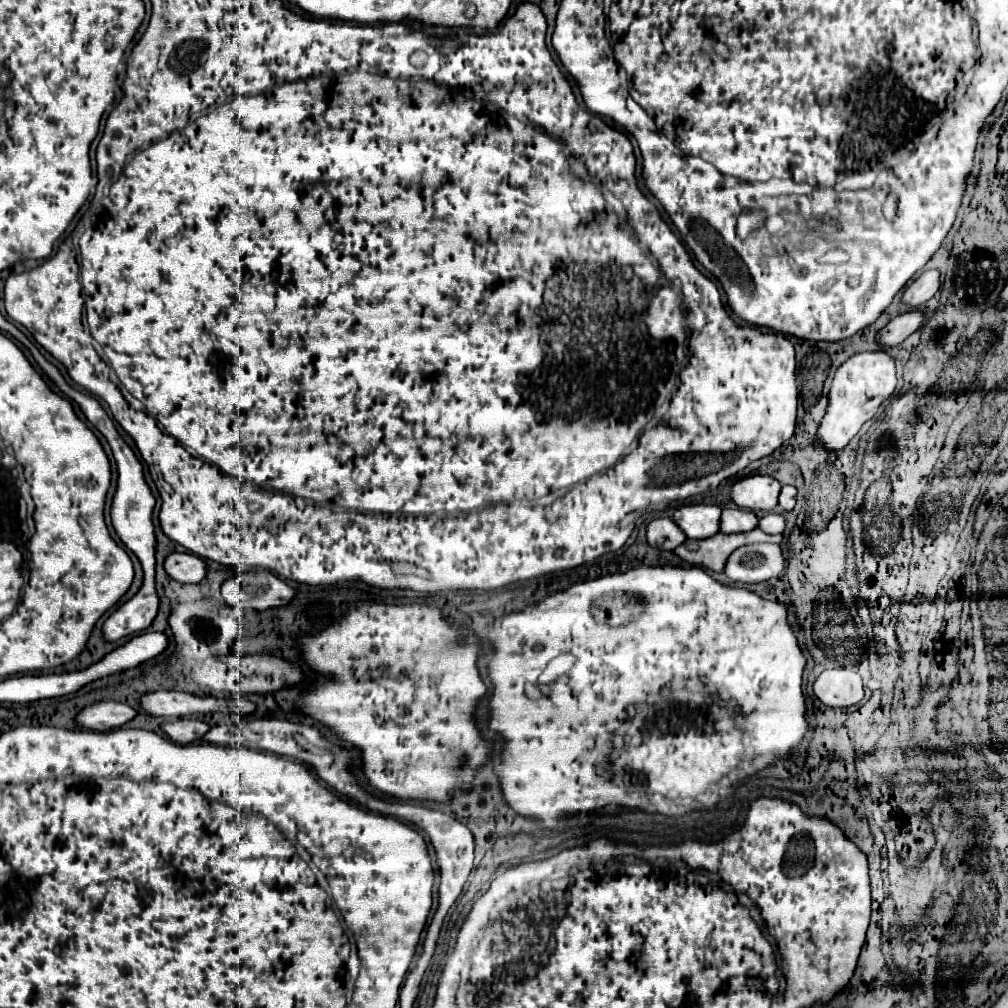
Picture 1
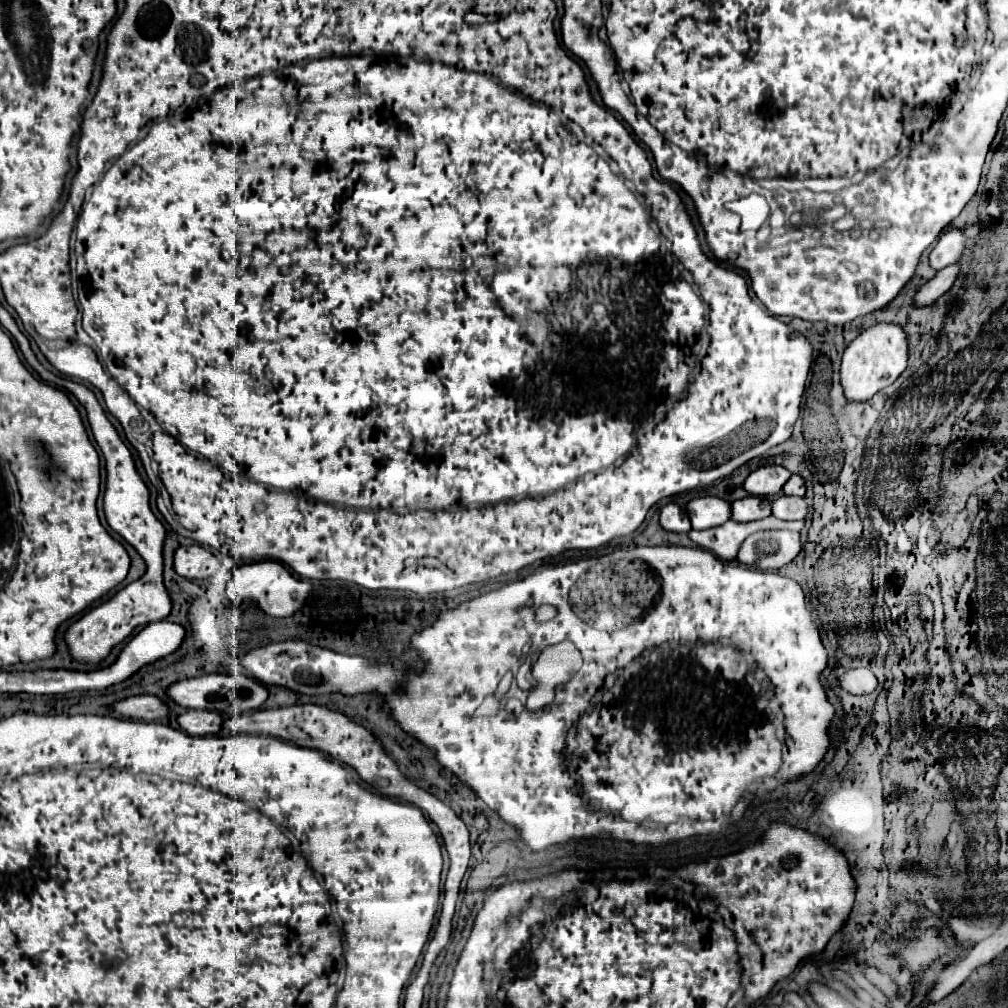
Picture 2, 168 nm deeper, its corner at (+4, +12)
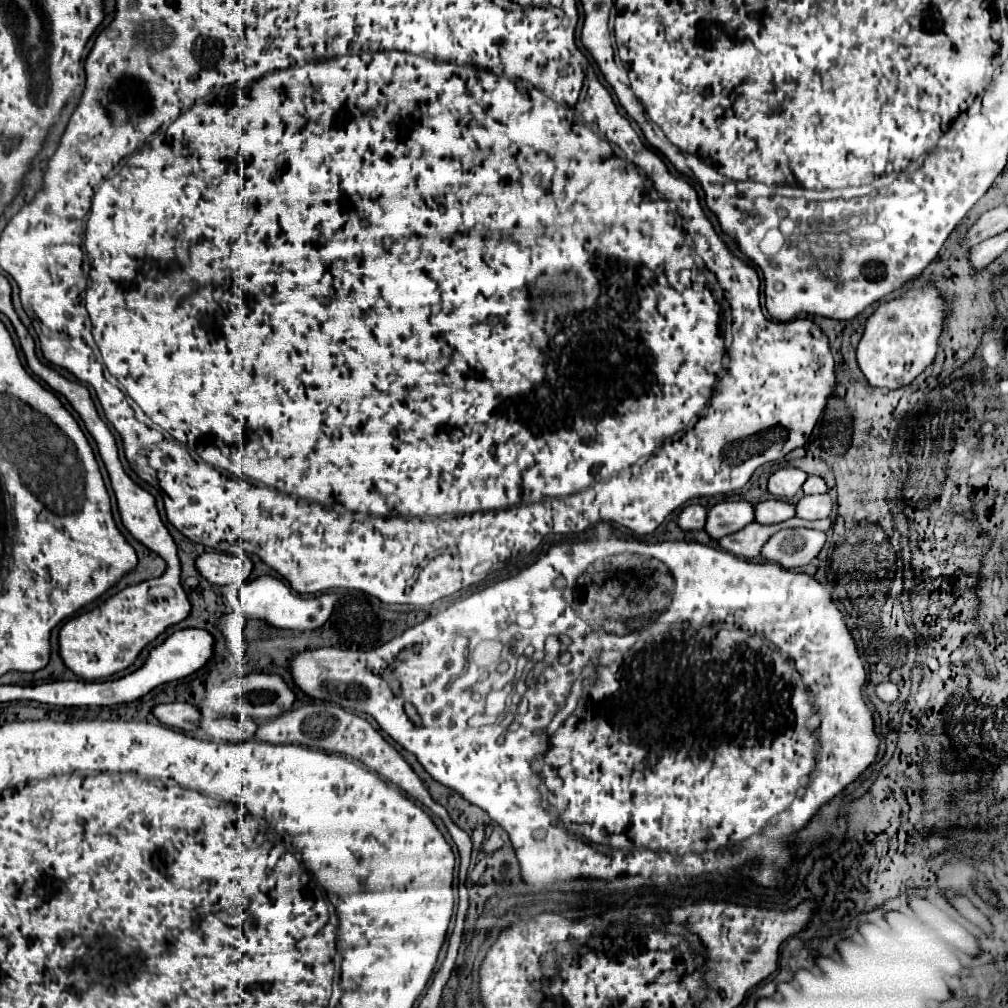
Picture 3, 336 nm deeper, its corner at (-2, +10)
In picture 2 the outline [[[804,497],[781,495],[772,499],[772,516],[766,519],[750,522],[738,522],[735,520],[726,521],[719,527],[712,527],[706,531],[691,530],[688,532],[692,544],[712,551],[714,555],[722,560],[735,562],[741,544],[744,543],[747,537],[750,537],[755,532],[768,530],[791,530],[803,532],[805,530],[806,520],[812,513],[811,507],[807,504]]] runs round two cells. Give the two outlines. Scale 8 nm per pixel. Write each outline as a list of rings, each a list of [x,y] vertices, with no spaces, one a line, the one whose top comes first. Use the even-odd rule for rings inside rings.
[[[781,495],[772,499],[772,516],[781,520],[807,520],[812,513],[804,497]]]
[[[774,516],[766,517],[758,521],[738,522],[726,521],[719,527],[712,527],[706,531],[691,530],[688,532],[692,544],[712,551],[722,560],[735,562],[741,544],[747,537],[755,532],[768,530],[791,530],[803,532],[806,520],[781,520]]]

